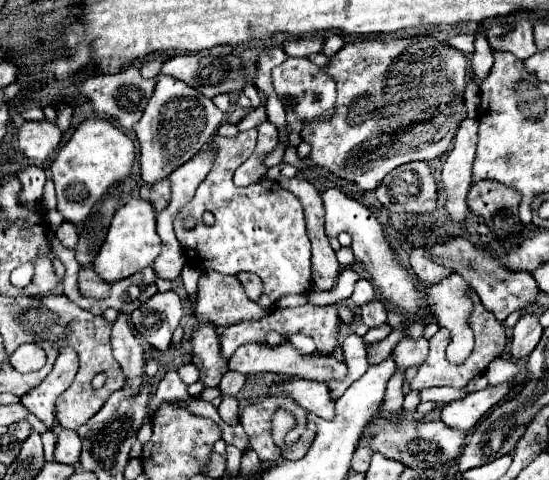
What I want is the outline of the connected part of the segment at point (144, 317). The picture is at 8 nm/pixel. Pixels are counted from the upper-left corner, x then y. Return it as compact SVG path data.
M174 291L156 293L144 305L130 313L136 331L156 349L166 349L170 345L174 329L182 319L182 301Z

